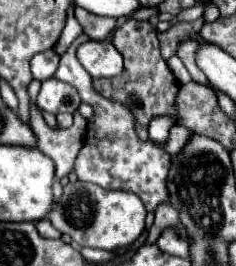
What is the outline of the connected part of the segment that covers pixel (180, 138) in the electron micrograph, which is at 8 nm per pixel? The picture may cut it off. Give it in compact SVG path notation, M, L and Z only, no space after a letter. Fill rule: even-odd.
M174 125L174 127L170 129L168 139L166 139L164 143L156 143L156 145L158 145L160 149L164 149L166 153L174 155L174 153L178 153L178 151L184 147L184 141L188 141L188 137L190 137L190 131L188 131L188 129L180 127L180 125Z

